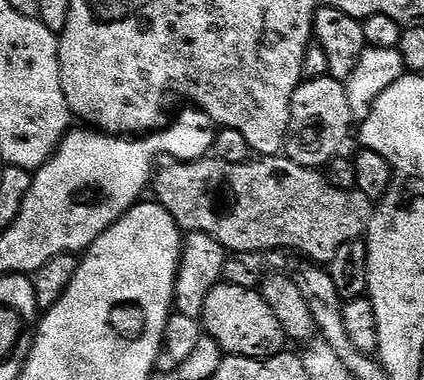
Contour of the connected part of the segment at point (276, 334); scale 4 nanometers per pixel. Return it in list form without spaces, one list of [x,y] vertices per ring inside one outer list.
[[[228,281],[219,282],[212,292],[208,292],[208,301],[204,303],[204,312],[201,319],[202,328],[205,334],[212,336],[216,344],[220,344],[223,355],[235,358],[271,358],[274,354],[283,353],[288,339],[286,333],[280,328],[280,320],[276,320],[276,315],[272,313],[272,308],[264,300],[264,296],[258,290],[240,288],[236,284]]]

